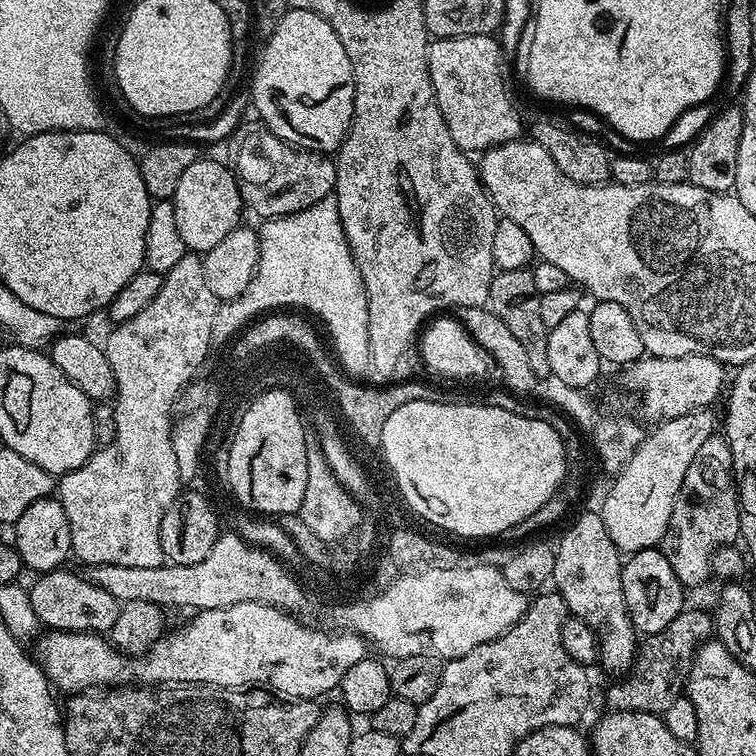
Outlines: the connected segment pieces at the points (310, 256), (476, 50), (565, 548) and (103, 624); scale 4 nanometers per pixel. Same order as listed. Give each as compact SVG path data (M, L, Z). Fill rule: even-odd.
M335 195L314 202L314 206L302 210L302 213L304 216L297 212L290 214L292 220L285 216L265 219L268 228L259 225L258 232L264 235L264 260L257 258L256 272L244 293L217 307L212 339L220 342L233 335L232 340L249 322L273 310L313 312L321 316L328 327L326 336L339 367L349 377L367 381L367 376L374 372L370 358L370 314L360 271L350 246L344 248L346 234L342 230L342 218L336 220Z
M470 34L445 40L436 38L428 46L428 73L436 105L446 122L446 130L450 130L450 138L454 138L456 145L469 154L483 154L499 144L521 139L523 133L520 132L524 128L520 112L504 93L504 76L500 73L500 44L496 39L495 35Z
M599 511L584 512L555 545L556 561L551 583L566 602L569 613L594 630L600 647L599 667L623 674L632 666L638 651L638 633L628 617L622 594L622 553L614 546Z
M61 566L55 568L53 572L39 573L33 579L36 581L30 584L28 597L30 598L30 606L34 606L34 614L36 615L37 621L45 629L54 632L107 633L114 626L114 622L118 622L121 601L116 600L114 594L110 594L107 590L102 590L102 586L95 584L87 575L79 576L78 573L67 572L66 569L67 567Z

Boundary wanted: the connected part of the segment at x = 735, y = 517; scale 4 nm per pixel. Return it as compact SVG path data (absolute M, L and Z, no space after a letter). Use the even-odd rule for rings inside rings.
M713 434L702 442L698 454L694 454L694 462L690 462L686 469L686 478L666 526L662 551L681 584L685 589L692 590L713 575L711 558L715 552L724 545L735 545L739 536L740 498L732 471L730 446L723 435Z

